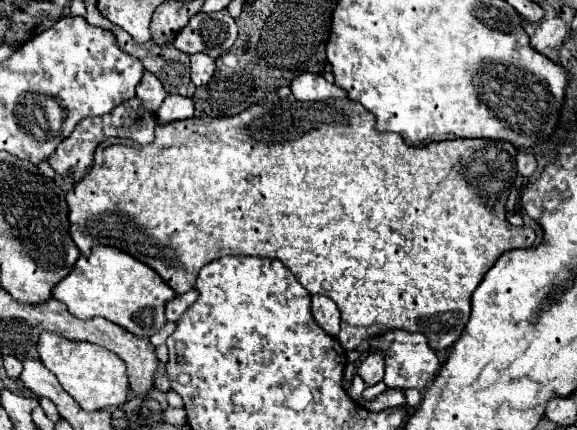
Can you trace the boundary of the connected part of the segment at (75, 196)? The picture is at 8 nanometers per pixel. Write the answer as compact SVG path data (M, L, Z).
M322 100L322 102L274 102L268 106L250 106L232 118L190 118L156 126L156 140L148 146L114 144L98 146L94 156L94 168L90 174L68 192L66 202L70 206L70 236L84 256L96 244L114 246L136 260L148 264L164 282L176 292L184 294L192 290L194 280L202 266L222 256L268 256L278 258L300 280L310 294L324 294L332 298L342 312L342 328L338 342L344 350L354 350L362 340L374 338L388 328L402 328L408 332L420 332L428 338L434 352L450 348L462 334L470 318L470 296L482 282L486 270L498 260L500 254L514 248L530 248L536 240L536 232L528 226L510 226L506 222L506 198L516 178L516 148L506 140L446 140L432 142L428 146L410 146L398 134L378 132L376 118L362 104L346 100Z

